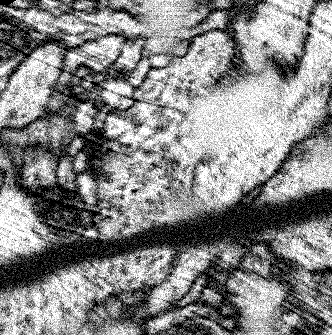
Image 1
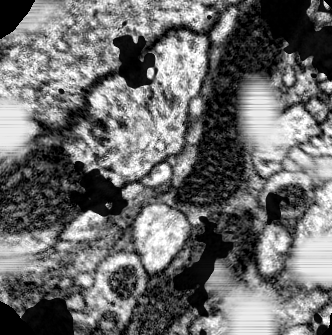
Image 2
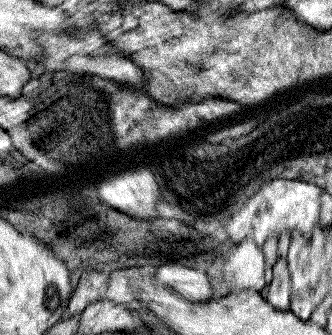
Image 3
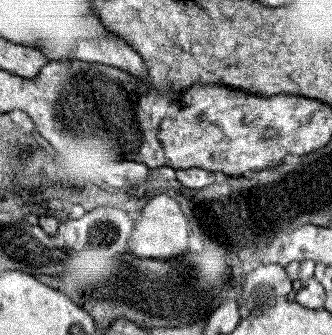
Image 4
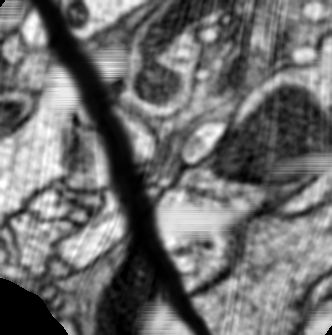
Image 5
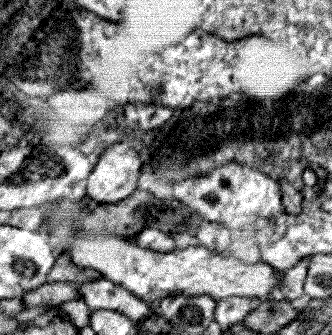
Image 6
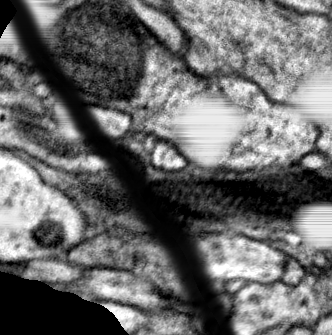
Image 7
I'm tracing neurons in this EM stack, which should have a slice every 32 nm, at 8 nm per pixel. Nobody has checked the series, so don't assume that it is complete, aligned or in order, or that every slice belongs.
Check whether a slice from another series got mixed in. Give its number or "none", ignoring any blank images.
1

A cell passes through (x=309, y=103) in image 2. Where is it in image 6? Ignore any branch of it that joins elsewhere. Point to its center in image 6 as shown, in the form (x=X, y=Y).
(x=292, y=199)

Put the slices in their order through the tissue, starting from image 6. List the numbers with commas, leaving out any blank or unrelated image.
6, 7, 3, 5, 4, 2

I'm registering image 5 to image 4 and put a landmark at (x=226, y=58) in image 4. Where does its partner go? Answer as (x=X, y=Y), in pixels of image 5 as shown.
(x=249, y=291)

